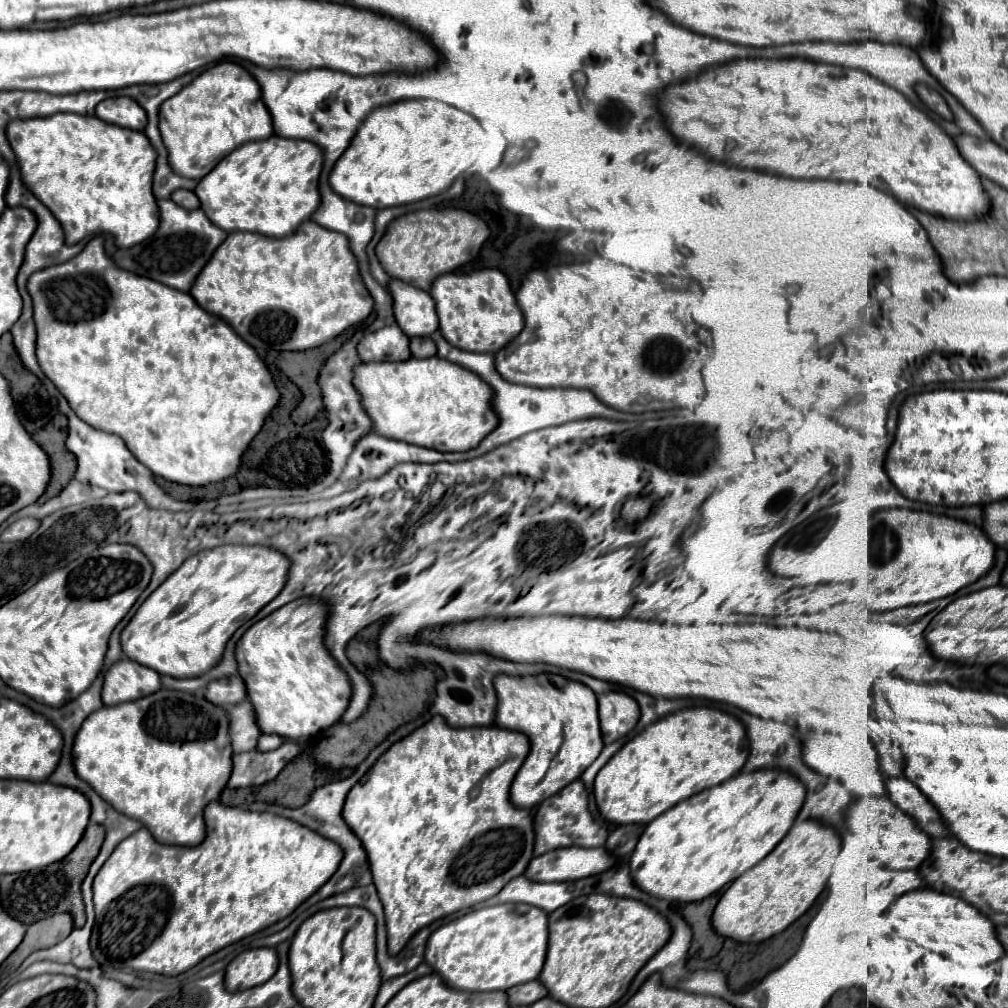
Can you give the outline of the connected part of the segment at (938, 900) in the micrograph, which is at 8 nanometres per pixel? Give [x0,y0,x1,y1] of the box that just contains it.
[887,889,1005,965]

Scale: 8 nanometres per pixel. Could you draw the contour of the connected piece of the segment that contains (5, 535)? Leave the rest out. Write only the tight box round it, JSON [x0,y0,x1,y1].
[1,517,39,541]

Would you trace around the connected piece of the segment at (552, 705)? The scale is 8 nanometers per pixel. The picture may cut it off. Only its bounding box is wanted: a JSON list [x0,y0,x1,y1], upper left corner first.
[493,673,603,809]

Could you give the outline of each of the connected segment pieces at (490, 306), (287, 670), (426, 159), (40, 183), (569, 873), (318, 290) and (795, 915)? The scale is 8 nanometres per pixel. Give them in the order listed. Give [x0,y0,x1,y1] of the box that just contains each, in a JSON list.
[[431,269,525,353],[235,597,351,739],[329,99,503,209],[7,113,159,247],[525,847,615,881],[191,219,373,351],[713,819,841,943]]

